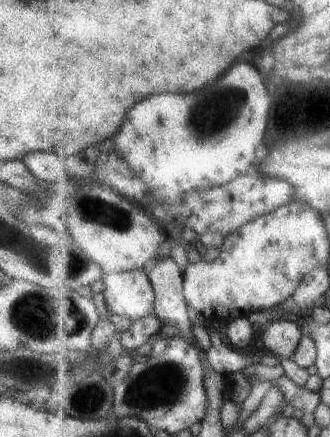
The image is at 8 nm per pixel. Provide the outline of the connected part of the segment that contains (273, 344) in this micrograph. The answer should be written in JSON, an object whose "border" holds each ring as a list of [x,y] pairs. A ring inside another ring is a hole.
{"border":[[[298,318],[274,319],[264,331],[264,345],[280,358],[292,359],[304,337]]]}

